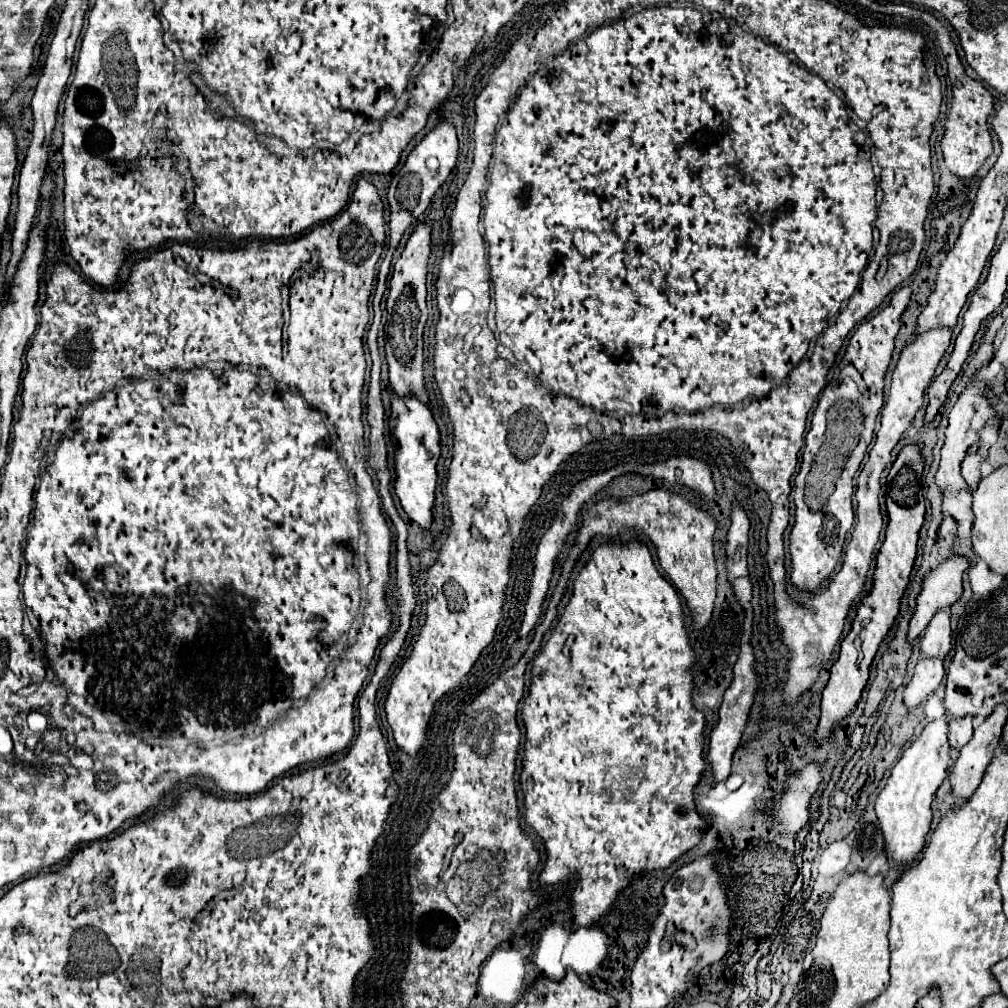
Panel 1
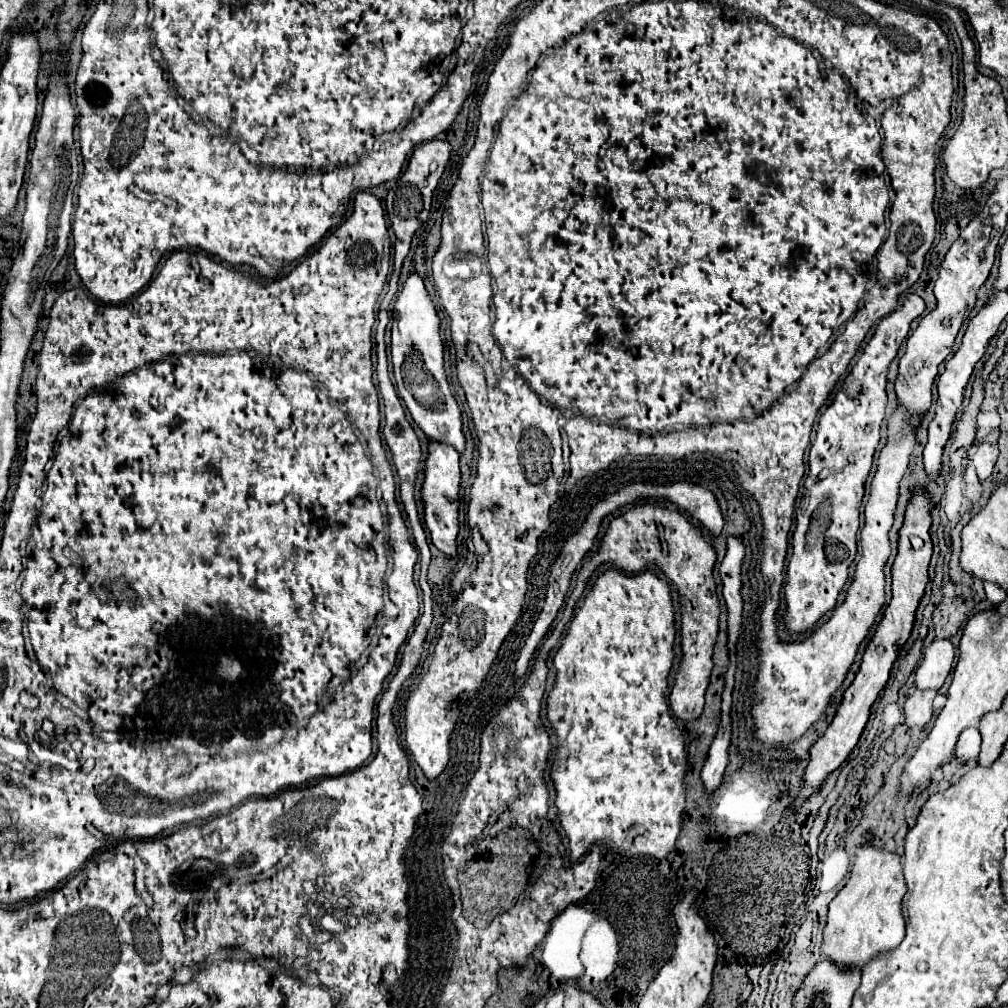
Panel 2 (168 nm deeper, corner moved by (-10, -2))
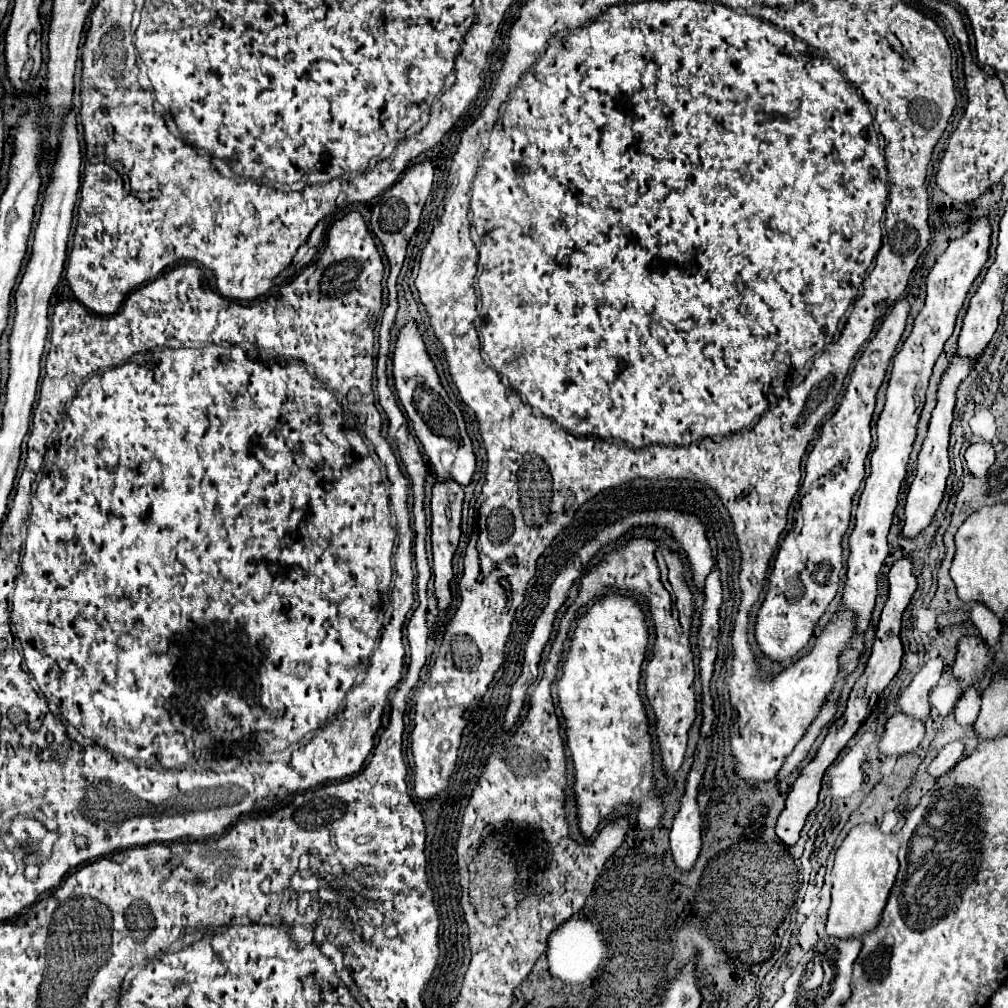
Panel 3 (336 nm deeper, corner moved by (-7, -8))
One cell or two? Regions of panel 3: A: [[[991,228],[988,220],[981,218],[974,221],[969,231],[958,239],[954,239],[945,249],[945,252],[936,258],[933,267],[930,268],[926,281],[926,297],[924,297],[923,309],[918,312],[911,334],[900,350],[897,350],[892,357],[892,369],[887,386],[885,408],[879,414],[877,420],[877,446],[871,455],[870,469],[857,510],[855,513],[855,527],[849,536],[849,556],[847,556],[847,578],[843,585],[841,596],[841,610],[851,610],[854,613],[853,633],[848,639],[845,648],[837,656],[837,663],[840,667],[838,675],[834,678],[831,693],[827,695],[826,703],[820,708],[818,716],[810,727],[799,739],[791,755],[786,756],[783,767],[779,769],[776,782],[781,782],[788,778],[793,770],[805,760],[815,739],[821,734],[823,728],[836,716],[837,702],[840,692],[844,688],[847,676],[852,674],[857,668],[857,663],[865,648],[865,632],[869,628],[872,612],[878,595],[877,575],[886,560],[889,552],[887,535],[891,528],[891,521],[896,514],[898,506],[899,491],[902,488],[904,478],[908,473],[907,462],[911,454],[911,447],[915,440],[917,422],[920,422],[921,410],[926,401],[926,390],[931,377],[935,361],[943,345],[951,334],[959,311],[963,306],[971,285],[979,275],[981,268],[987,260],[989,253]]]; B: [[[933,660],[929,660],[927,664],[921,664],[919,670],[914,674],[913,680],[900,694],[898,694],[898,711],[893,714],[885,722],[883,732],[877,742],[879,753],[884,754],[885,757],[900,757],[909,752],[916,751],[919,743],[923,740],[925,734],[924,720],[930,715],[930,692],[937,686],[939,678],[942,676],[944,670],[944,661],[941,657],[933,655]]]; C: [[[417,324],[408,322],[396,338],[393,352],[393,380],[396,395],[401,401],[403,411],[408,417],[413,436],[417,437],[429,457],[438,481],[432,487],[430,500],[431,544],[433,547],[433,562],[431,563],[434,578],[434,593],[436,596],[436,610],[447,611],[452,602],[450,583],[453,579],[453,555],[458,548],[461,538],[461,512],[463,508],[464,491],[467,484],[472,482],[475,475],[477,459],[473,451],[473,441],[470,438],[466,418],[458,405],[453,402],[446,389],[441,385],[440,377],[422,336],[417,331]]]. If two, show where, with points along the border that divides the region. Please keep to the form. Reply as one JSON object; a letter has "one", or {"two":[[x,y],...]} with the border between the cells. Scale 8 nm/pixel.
{"A":"one","B":{"two":[[898,711],[900,710],[908,716],[923,721]]},"C":{"two":[[438,481],[452,479],[462,487]]}}

